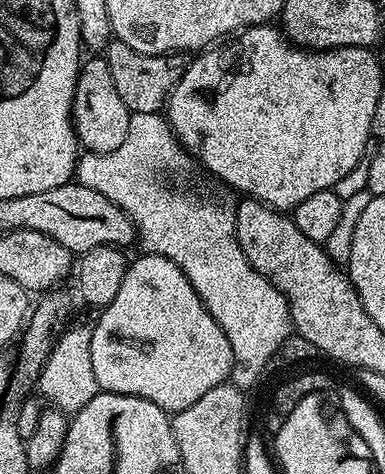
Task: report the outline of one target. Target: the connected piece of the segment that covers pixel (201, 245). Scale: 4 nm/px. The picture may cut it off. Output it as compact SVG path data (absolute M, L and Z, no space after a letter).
M160 112L150 114L132 113L130 126L126 130L126 139L117 150L110 152L85 151L79 155L74 173L75 183L86 186L90 190L98 190L102 198L110 198L114 206L121 208L135 224L135 235L145 253L170 258L182 270L182 274L194 286L202 306L214 318L214 322L226 334L232 347L231 383L241 390L251 390L258 382L263 367L271 360L271 356L293 335L292 315L288 309L288 300L282 292L267 280L242 254L242 246L238 246L236 237L236 217L233 209L223 208L212 200L203 200L192 192L183 192L176 188L172 179L187 166L189 153L176 139L167 119Z

